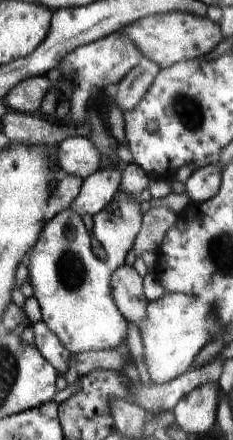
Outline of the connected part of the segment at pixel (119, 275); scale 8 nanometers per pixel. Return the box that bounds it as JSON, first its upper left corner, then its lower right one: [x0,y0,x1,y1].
[111,266,149,326]

